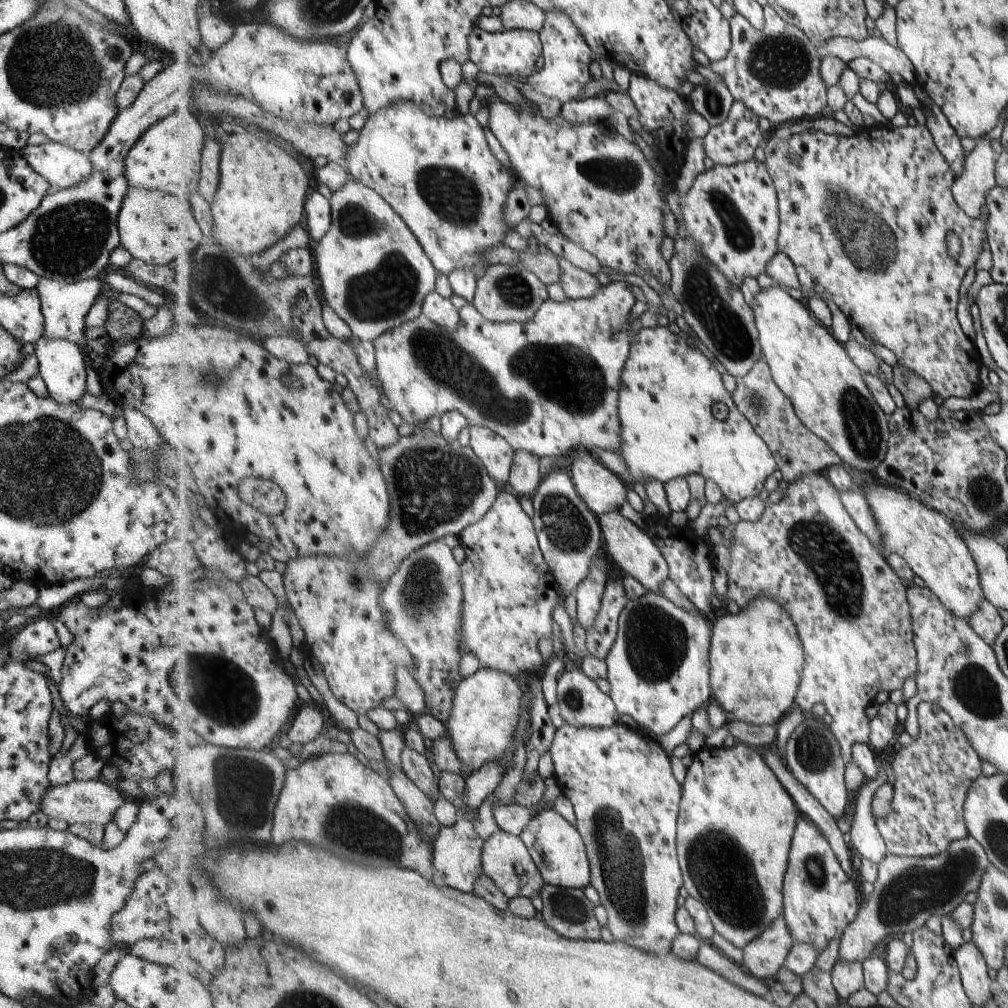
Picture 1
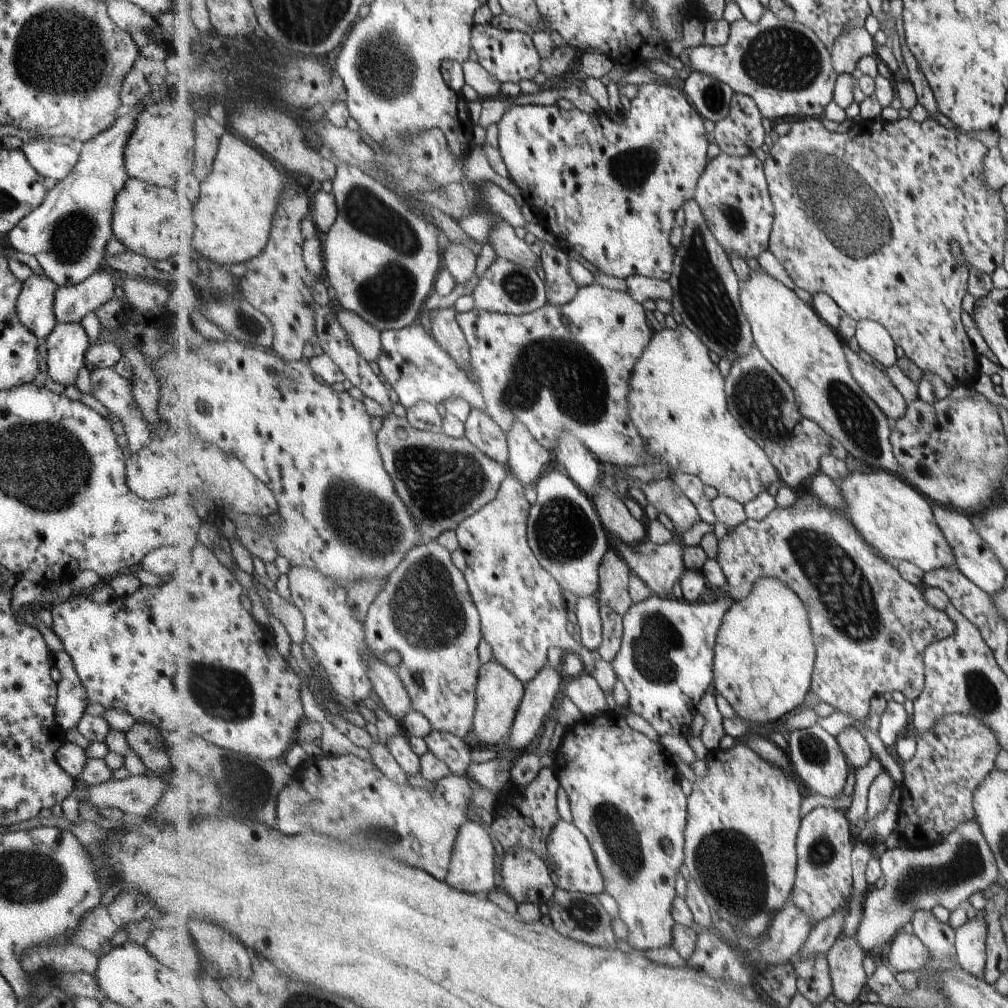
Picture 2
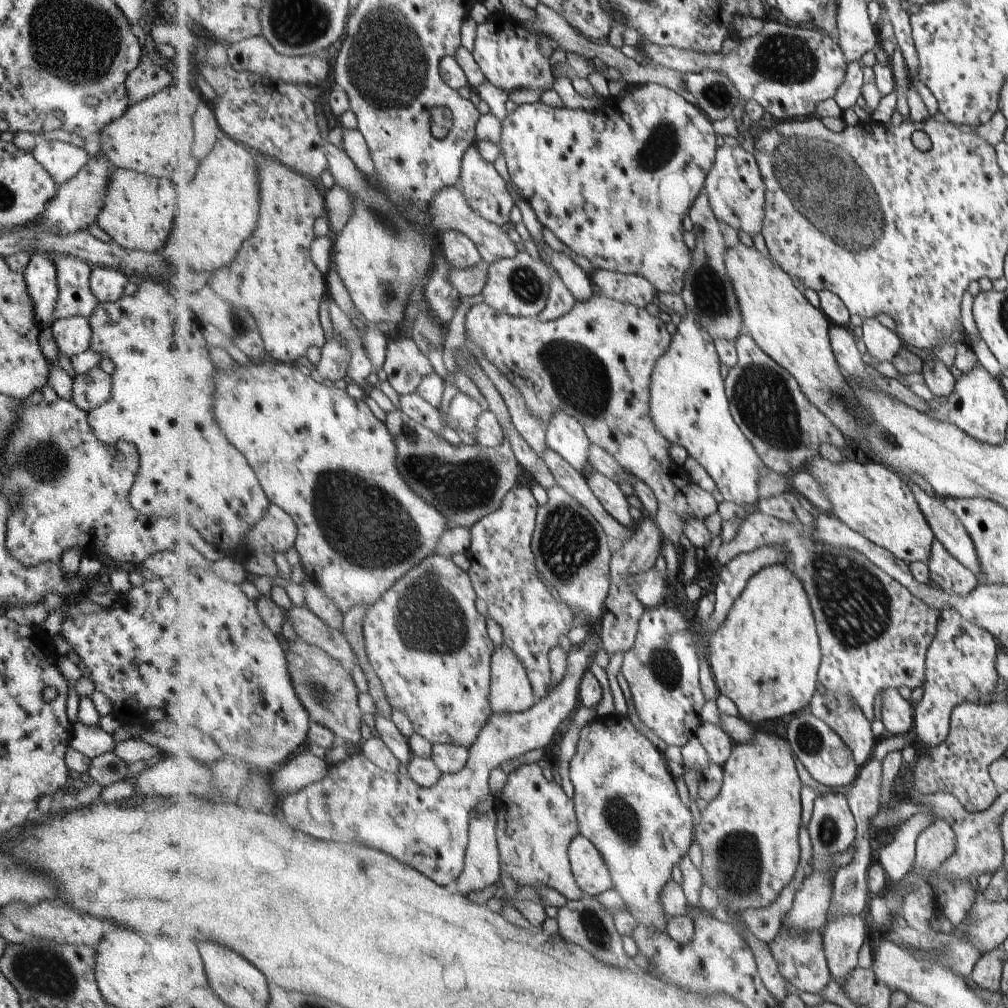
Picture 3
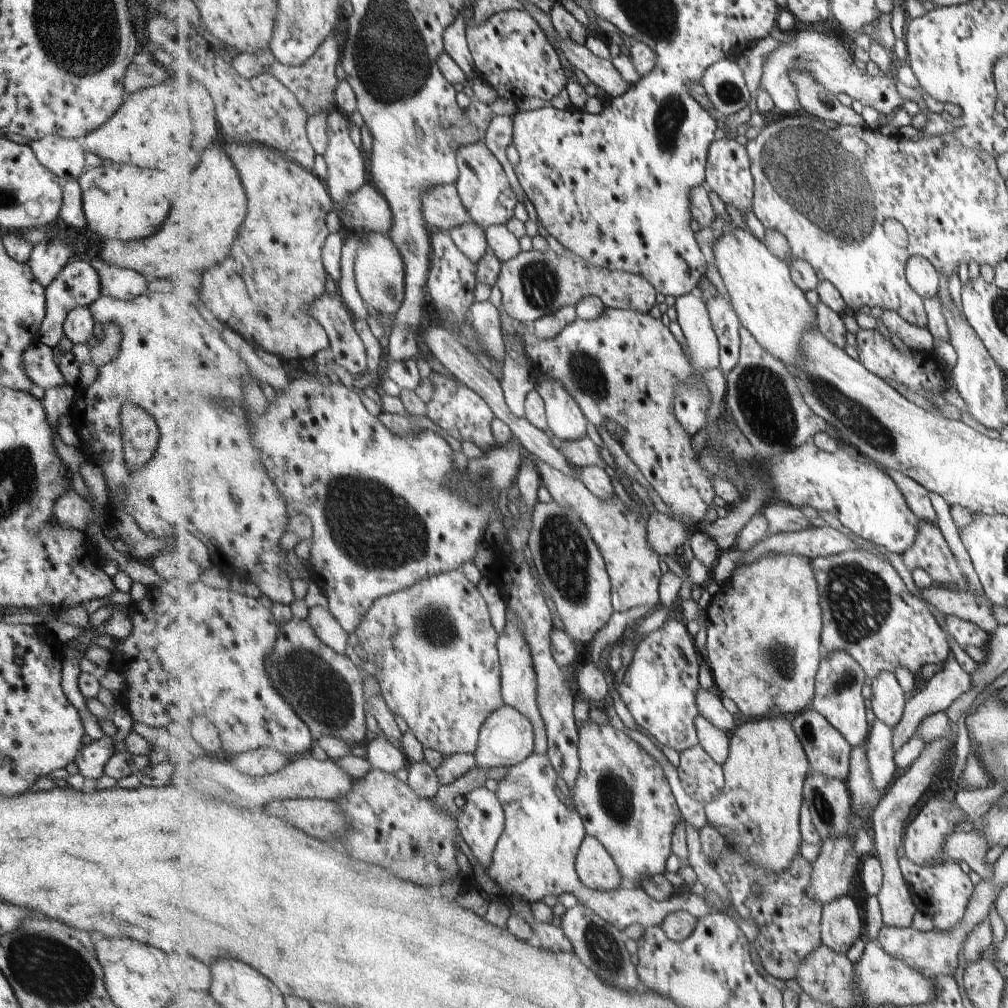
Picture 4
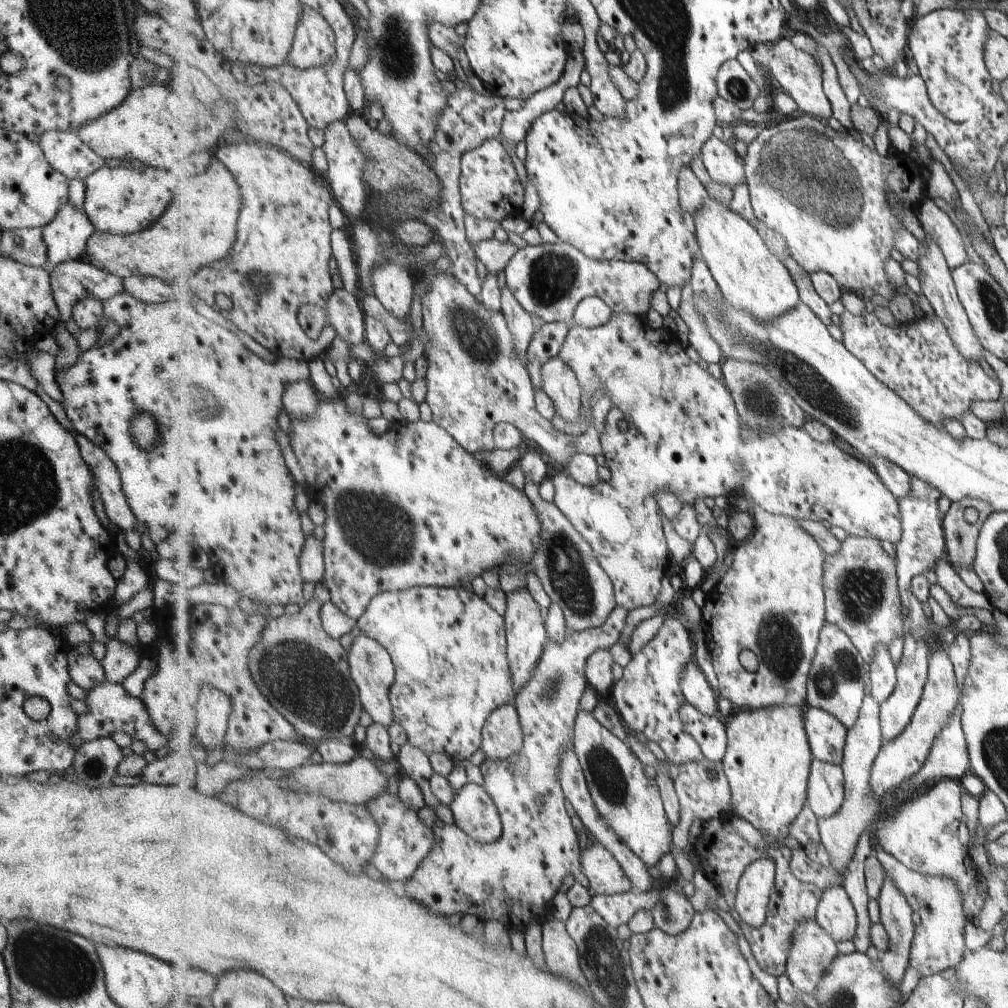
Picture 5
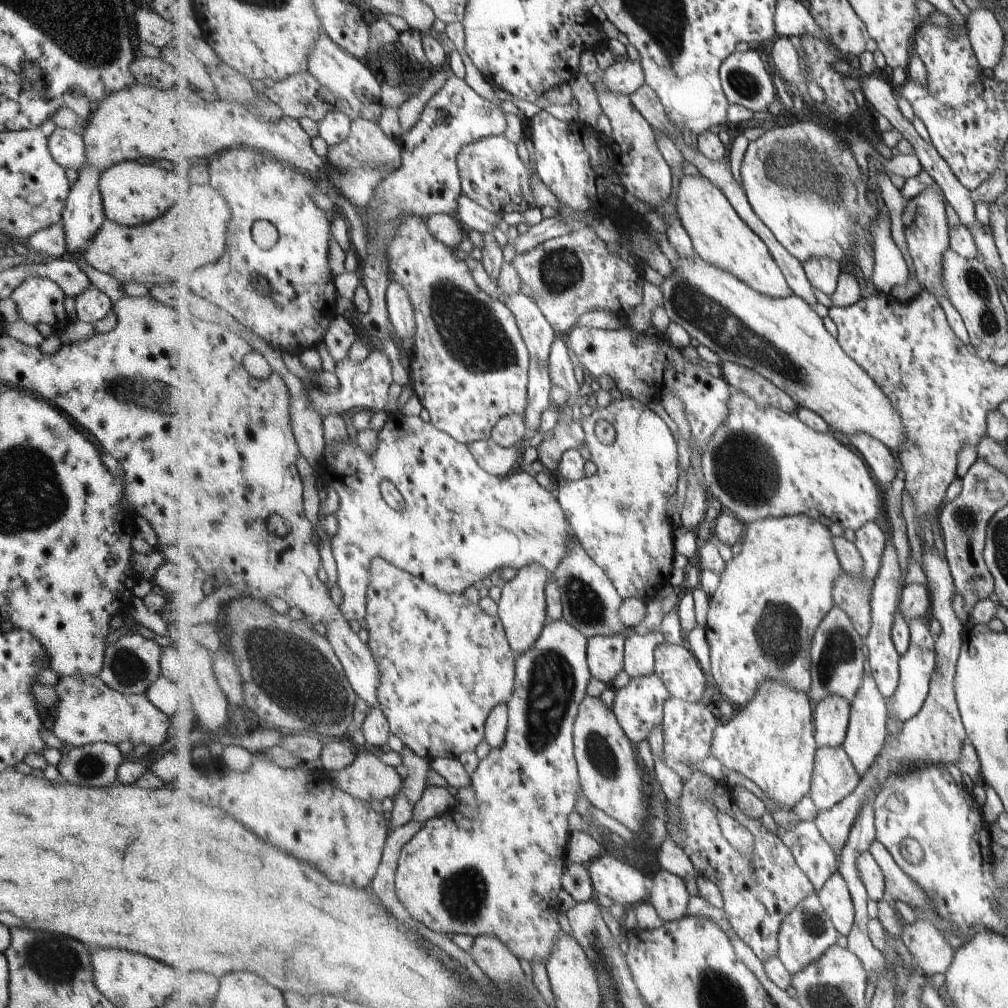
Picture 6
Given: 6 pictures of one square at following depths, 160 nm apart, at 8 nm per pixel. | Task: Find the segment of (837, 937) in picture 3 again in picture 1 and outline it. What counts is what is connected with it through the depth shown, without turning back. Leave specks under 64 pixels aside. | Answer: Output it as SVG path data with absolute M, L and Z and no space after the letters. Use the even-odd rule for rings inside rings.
M839 958L831 970L832 979L841 998L849 998L866 986L864 963Z

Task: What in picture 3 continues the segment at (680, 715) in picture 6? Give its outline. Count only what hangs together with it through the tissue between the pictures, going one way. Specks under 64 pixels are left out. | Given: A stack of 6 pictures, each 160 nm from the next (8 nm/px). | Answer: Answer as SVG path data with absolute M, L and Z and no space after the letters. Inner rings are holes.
M702 721L696 734L709 753L712 762L722 767L731 756L733 739L721 727Z

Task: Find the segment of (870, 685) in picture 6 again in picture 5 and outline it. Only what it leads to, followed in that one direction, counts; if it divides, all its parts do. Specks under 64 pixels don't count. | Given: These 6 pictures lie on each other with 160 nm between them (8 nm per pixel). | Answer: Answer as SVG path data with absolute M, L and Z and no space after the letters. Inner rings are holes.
M873 695L864 698L864 704L860 710L855 724L848 729L844 748L844 761L842 767L846 776L846 795L843 806L833 816L829 818L817 818L819 824L819 834L824 847L829 851L833 866L836 868L838 876L829 886L844 884L844 876L850 860L856 851L857 843L860 841L864 830L874 830L875 822L883 812L878 800L872 796L870 789L870 776L872 766L877 762L878 754L883 747L884 736L880 721L880 702L875 700Z

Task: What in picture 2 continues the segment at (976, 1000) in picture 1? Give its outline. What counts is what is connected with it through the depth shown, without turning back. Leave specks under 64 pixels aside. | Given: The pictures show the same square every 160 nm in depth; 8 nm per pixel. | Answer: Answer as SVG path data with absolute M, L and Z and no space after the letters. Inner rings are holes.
M982 909L977 911L976 915L974 919L969 919L956 930L956 956L959 966L971 974L983 978L988 959L986 947L988 922Z

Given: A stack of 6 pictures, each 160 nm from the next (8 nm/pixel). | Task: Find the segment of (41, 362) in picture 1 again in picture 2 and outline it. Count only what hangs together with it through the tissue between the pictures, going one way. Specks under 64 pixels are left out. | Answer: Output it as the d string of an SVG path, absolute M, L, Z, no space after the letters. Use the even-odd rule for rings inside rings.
M55 323L51 332L46 336L45 343L41 344L41 361L42 374L65 386L74 384L77 371L85 366L83 364L83 354L88 348L89 342L82 324L72 323Z

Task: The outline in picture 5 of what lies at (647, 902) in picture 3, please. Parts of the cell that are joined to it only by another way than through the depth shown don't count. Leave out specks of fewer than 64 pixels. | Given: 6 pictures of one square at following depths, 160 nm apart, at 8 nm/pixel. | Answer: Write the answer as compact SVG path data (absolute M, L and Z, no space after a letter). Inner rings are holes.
M580 711L576 718L574 749L583 765L593 800L611 829L649 867L656 866L661 856L669 853L671 830L663 800L653 778L647 777L646 767L631 754L629 746L607 730L593 713Z

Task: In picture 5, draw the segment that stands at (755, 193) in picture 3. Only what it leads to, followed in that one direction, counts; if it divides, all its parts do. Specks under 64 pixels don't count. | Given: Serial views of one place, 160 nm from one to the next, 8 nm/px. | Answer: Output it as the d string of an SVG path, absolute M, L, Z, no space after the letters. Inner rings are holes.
M712 136L703 145L701 156L713 180L729 185L731 190L735 190L738 184L746 182L744 159L737 156L732 141L723 142L723 140L719 140L719 138Z

